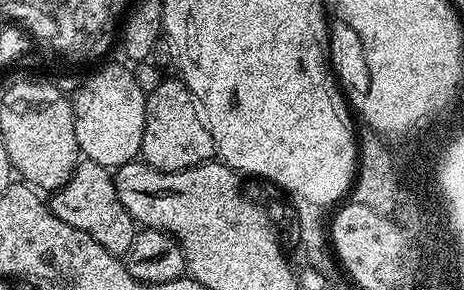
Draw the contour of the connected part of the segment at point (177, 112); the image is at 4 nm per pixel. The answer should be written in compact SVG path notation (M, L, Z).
M179 77L164 78L155 89L146 94L140 154L142 162L163 172L177 172L179 169L197 167L208 162L214 153L213 138L189 87Z

